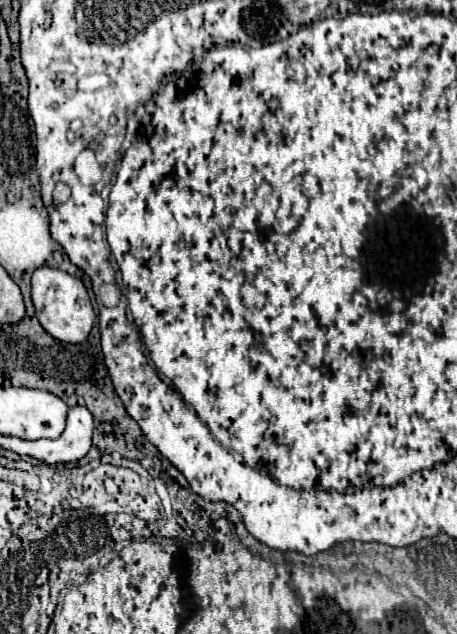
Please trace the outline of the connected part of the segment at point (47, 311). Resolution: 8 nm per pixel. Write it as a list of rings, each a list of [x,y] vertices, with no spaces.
[[[43,265],[33,273],[31,285],[37,319],[41,321],[43,329],[63,343],[83,343],[95,323],[95,311],[83,281],[69,275],[67,271]]]

